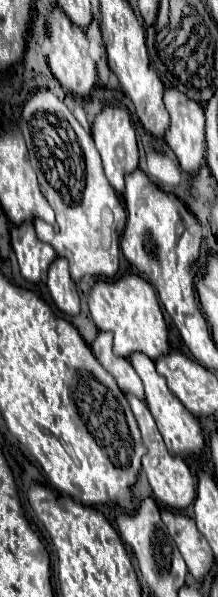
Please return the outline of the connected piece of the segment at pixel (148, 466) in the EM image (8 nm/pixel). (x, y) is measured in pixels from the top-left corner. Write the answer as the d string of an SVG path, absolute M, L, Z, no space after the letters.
M126 394L126 398L128 398L128 404L130 404L130 408L132 408L134 416L136 416L138 428L140 428L140 432L142 432L142 440L144 440L144 444L146 444L146 448L148 448L148 454L142 458L142 468L144 468L144 472L148 474L150 486L152 486L152 490L154 490L154 496L156 496L162 504L166 504L166 506L170 506L170 508L176 508L176 510L188 508L188 506L194 502L194 484L196 484L194 478L192 478L190 468L186 466L186 462L184 462L182 456L174 456L174 454L168 452L168 448L166 448L166 444L164 444L164 440L162 440L162 434L158 432L156 422L154 422L154 418L152 418L148 406L146 406L142 400L138 400L136 396Z

